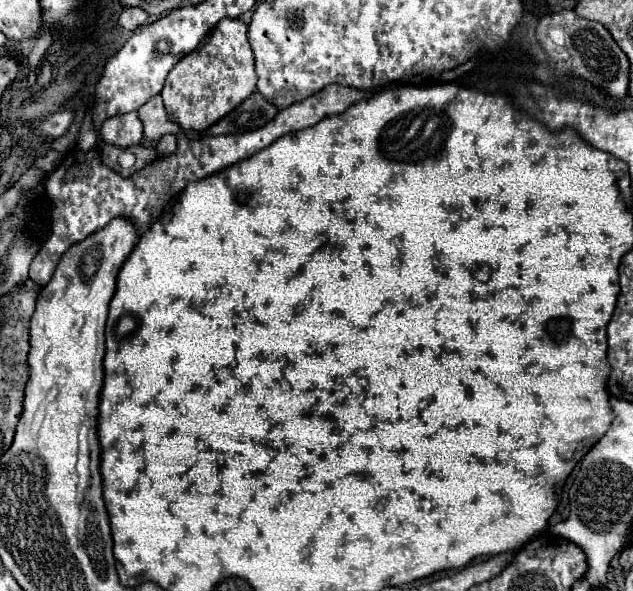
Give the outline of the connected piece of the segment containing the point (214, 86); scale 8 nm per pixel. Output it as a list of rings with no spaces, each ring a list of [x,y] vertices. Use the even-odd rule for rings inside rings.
[[[222,19],[192,53],[184,55],[170,71],[162,89],[168,117],[186,131],[206,131],[234,111],[256,89],[254,53],[248,43],[248,25],[240,19]]]

